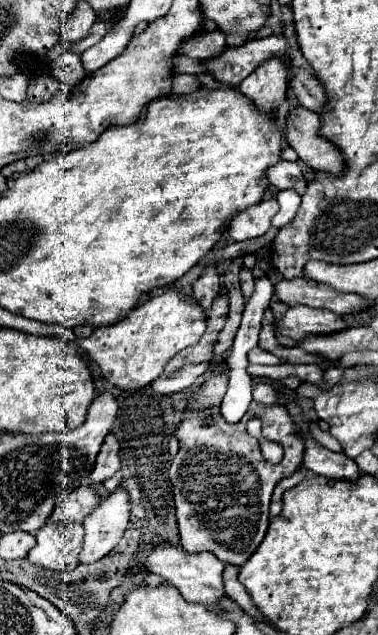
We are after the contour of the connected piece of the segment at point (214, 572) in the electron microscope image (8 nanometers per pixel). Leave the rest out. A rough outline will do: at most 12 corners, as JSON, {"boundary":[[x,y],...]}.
{"boundary":[[159,541],[145,569],[207,609],[221,597],[223,561]]}

